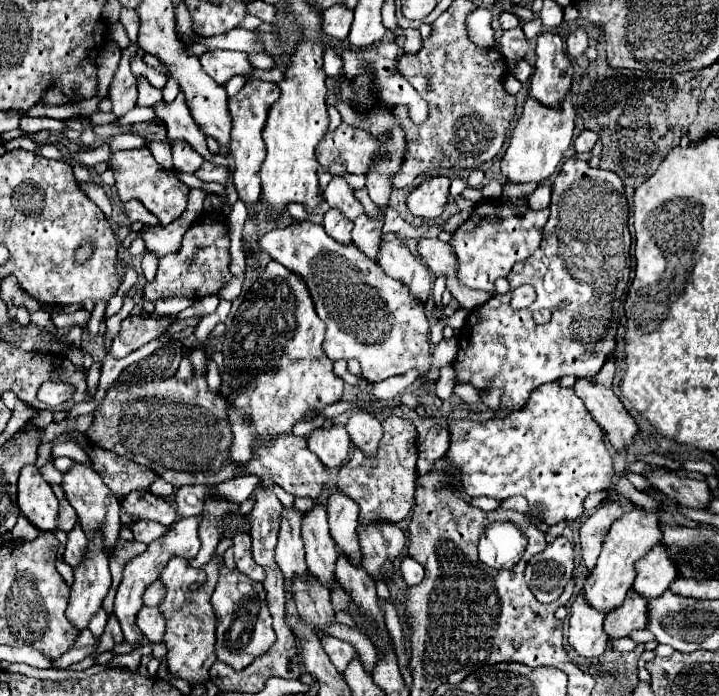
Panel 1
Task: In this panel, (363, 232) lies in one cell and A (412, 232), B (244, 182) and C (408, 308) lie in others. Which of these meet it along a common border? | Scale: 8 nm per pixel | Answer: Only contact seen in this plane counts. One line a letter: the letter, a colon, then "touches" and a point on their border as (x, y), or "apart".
A: touches (383, 221)
B: apart
C: touches (363, 252)

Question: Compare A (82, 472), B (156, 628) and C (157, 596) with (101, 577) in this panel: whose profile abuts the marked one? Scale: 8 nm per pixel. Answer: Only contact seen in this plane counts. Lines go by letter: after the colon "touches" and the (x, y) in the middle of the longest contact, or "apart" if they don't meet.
A: touches (101, 542)
B: apart
C: apart

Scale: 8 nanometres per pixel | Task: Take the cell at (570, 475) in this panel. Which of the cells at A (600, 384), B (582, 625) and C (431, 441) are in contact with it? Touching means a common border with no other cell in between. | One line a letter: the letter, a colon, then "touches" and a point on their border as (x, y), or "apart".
A: touches (589, 412)
B: apart
C: touches (449, 439)

